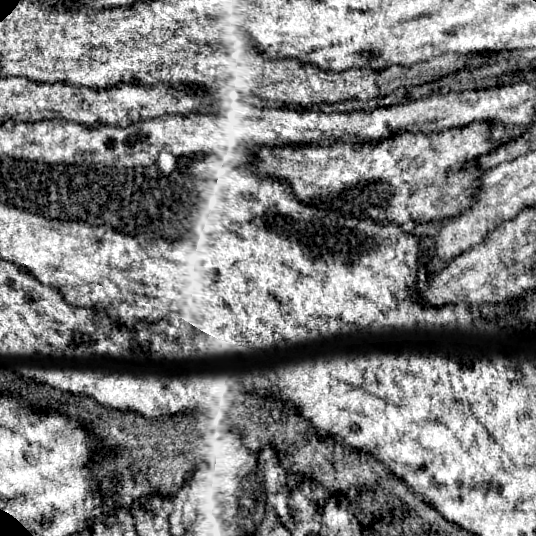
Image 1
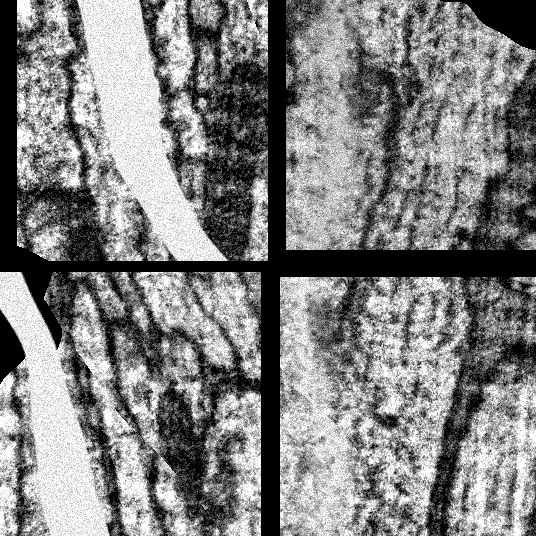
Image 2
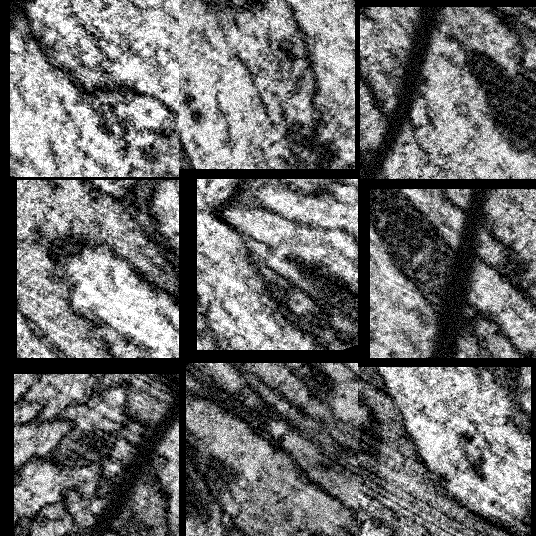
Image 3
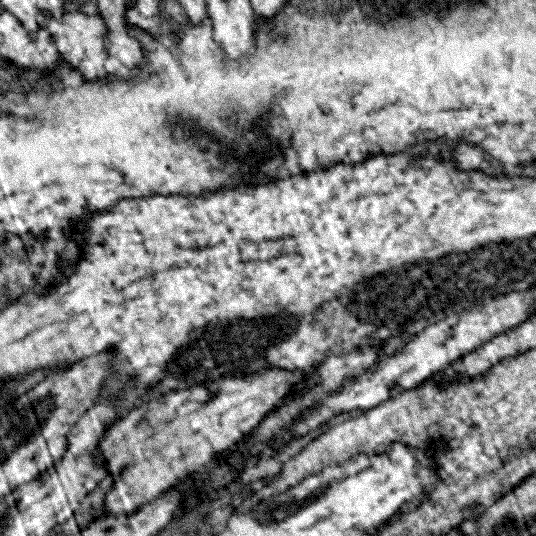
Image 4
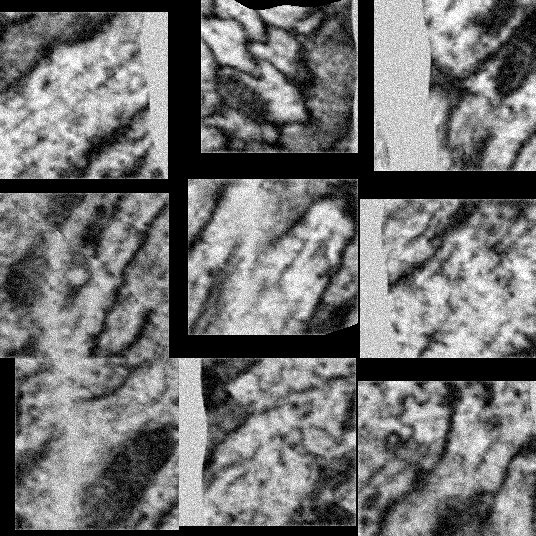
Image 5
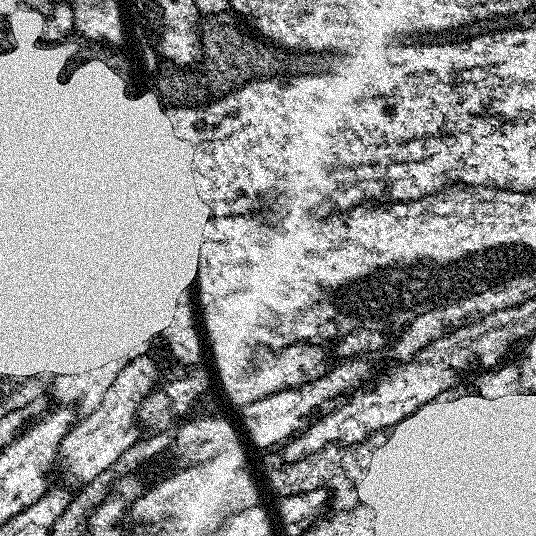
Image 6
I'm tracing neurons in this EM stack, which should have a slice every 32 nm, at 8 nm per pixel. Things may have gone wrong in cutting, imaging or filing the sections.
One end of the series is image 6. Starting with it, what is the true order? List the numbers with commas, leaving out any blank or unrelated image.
6, 2, 5, 1, 3, 4

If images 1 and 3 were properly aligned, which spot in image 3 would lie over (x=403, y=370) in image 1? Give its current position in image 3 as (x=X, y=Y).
(x=49, y=82)

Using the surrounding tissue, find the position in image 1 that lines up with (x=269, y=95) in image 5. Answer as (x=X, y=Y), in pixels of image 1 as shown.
(x=231, y=485)

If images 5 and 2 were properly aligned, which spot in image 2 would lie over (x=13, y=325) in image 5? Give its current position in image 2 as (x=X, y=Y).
(x=234, y=38)

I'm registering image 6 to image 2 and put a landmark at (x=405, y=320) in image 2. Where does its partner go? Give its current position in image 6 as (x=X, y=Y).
(x=270, y=145)

